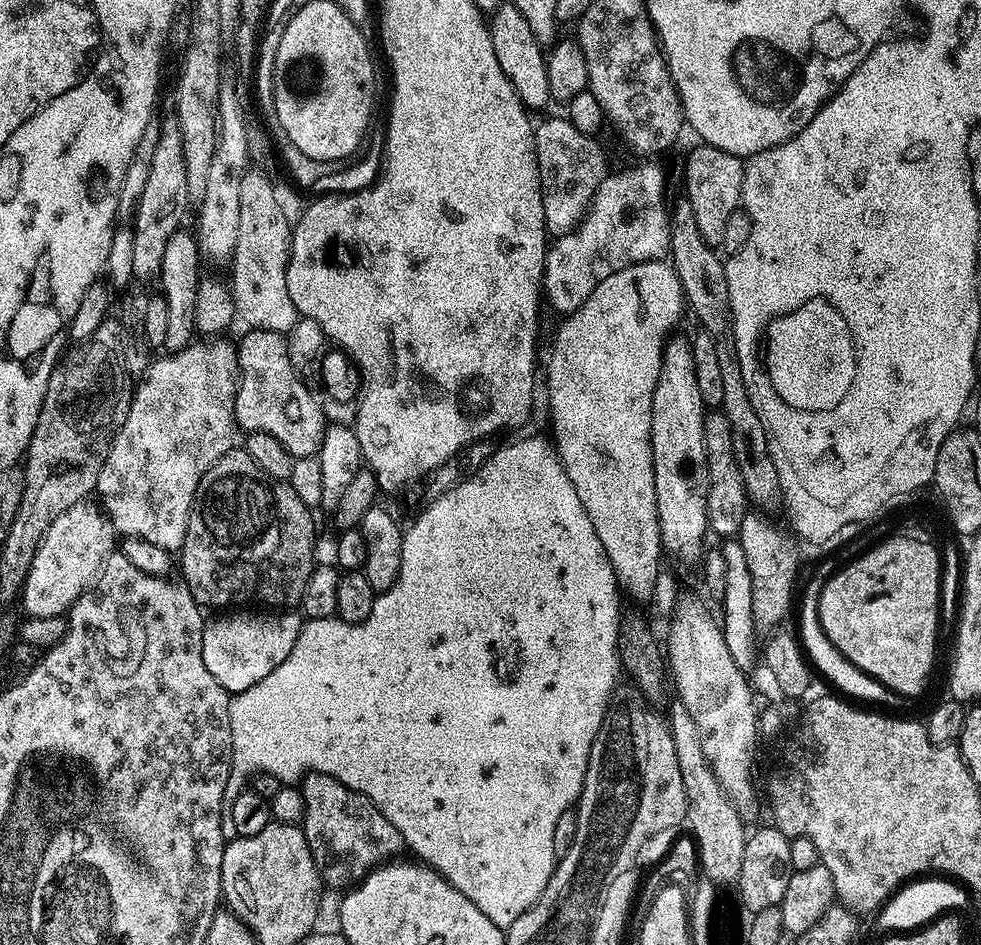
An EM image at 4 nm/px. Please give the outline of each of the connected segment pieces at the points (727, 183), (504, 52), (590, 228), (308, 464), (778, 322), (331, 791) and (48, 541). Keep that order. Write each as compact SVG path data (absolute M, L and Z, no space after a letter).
M697 143L697 148L684 160L684 188L686 198L690 202L690 210L694 212L694 222L698 224L698 231L706 242L713 246L722 245L722 234L726 231L726 221L730 214L734 214L742 204L742 182L744 181L745 161L741 157L730 154L726 150L718 150L718 146Z
M502 2L491 16L487 21L488 33L494 46L494 55L498 58L498 66L502 66L502 74L506 74L525 108L535 110L546 107L552 100L550 82L546 78L546 52L538 38L534 38L534 30L530 30L526 18L522 18L522 10L518 10L518 6L511 2Z
M656 162L640 163L644 164L605 176L584 219L565 236L551 241L544 258L542 288L554 311L576 312L590 298L594 286L610 274L669 255L670 200L668 204L664 197L664 172L652 164Z
M258 330L245 331L245 336L238 340L238 387L236 390L236 422L245 433L265 432L274 434L293 459L290 466L290 478L287 483L302 498L307 508L320 508L322 502L322 466L316 455L320 451L320 443L324 437L326 417L321 401L314 397L313 389L307 388L298 378L294 366L290 366L288 357L288 338L283 332Z
M821 298L776 317L766 333L764 365L779 396L796 409L832 409L849 390L856 365L845 319Z
M310 772L307 776L304 777L302 781L302 791L304 793L305 800L305 814L302 821L302 827L304 830L304 837L306 838L306 842L310 846L310 854L314 858L314 862L316 863L316 869L320 872L321 881L325 885L328 884L332 888L340 888L339 890L348 890L353 886L360 883L361 880L364 879L365 876L369 876L372 873L373 868L381 867L393 858L399 857L396 856L400 851L405 851L406 845L404 840L398 834L398 830L390 823L390 821L384 817L382 814L382 810L378 810L378 806L374 806L370 802L370 798L366 798L362 795L361 792L355 792L354 790L350 790L343 784L342 782L338 782L338 778L330 778L326 774L322 774L321 772Z
M91 499L80 500L66 514L58 514L54 522L46 530L42 542L38 546L38 554L34 554L34 562L30 574L24 579L22 595L24 594L24 608L28 616L62 616L71 609L72 603L87 592L95 581L99 571L104 567L105 560L113 555L112 543L118 540L118 533L112 527L107 512L99 503Z

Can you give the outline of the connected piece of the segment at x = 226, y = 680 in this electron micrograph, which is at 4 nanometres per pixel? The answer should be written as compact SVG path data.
M232 610L229 616L216 616L207 621L202 634L202 658L206 662L206 670L218 678L220 685L230 694L244 692L250 686L262 682L266 674L273 672L286 658L290 658L290 650L294 650L294 642L298 642L298 634L302 627L302 616L296 610Z

